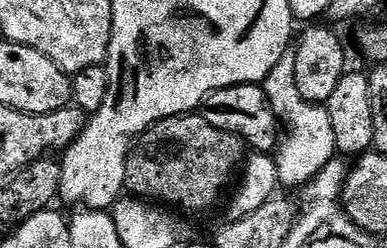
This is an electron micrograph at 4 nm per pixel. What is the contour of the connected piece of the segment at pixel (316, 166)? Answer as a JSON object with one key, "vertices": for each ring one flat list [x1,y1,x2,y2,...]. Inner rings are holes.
{"vertices":[[291,48,277,61,276,67,262,83,263,90,273,104,275,113,281,114,284,131,274,152,277,176,283,186,307,185,335,157,337,146,332,131,331,117,325,105,305,101,296,88,296,56]]}

